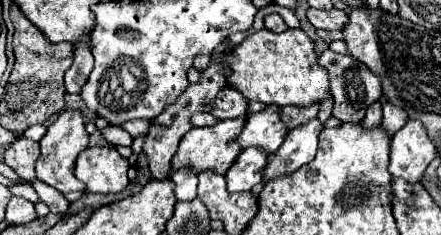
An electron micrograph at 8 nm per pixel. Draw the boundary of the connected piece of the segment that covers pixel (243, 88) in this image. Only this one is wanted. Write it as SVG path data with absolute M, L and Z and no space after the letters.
M261 29L233 49L227 65L231 69L229 85L249 101L277 107L309 107L329 97L329 75L317 65L313 43L301 29L287 29L285 33Z

